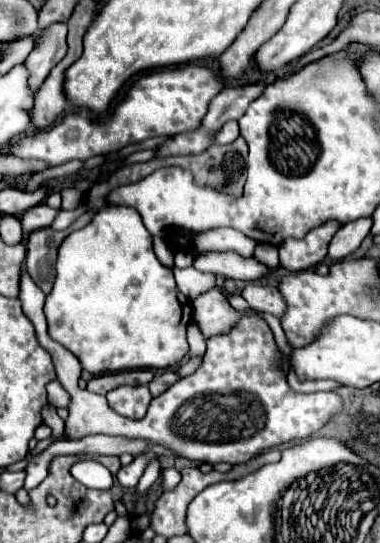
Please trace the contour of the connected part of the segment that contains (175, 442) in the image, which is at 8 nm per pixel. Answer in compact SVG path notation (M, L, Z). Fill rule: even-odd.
M22 273L22 309L36 329L38 343L52 355L56 379L72 395L68 405L70 415L66 419L68 439L80 439L92 433L128 439L150 439L152 443L170 447L170 451L186 459L212 465L220 461L236 465L250 461L264 449L310 437L320 427L324 427L334 413L342 411L342 399L334 391L308 395L292 391L286 383L284 357L276 349L268 323L258 315L242 315L238 323L234 323L234 327L228 331L228 335L216 335L206 341L208 349L200 369L174 383L160 397L154 397L144 419L126 419L110 411L106 397L78 387L78 377L82 373L78 359L46 333L46 317L42 311L44 297L46 295L30 279L30 275Z

